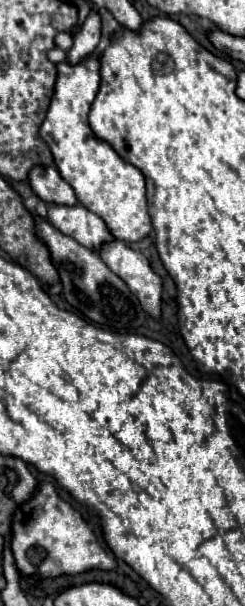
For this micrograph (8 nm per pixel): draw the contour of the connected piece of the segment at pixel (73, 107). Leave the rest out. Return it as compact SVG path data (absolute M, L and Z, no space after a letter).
M90 55L78 65L62 61L56 67L58 77L54 95L46 119L40 127L40 137L48 143L54 155L56 169L60 171L62 179L72 185L78 201L88 211L100 215L116 239L140 241L152 231L144 175L138 167L126 163L106 141L96 139L88 123L90 105L100 85L98 55Z

